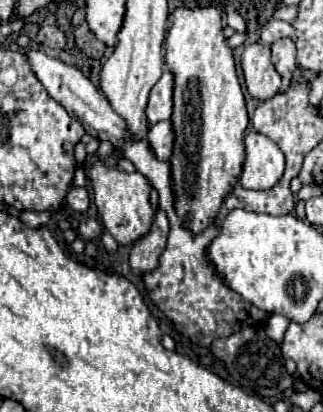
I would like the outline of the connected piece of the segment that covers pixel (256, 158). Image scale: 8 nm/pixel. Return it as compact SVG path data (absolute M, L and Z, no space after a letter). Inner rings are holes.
M260 132L246 134L246 160L238 182L242 188L270 190L284 174L284 154L268 136Z

